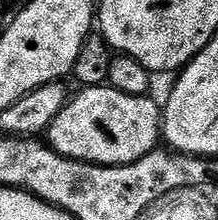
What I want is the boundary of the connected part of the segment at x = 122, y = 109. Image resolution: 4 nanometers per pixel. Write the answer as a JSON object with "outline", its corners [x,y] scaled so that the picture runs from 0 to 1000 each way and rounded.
{"outline":[[[500,382],[404,391],[362,414],[349,445],[344,432],[312,441],[298,482],[261,509],[234,573],[206,595],[234,677],[280,709],[349,718],[358,736],[431,736],[445,755],[583,755],[647,727],[734,659],[748,523],[734,468],[711,468],[693,436],[578,427],[518,405]]]}

